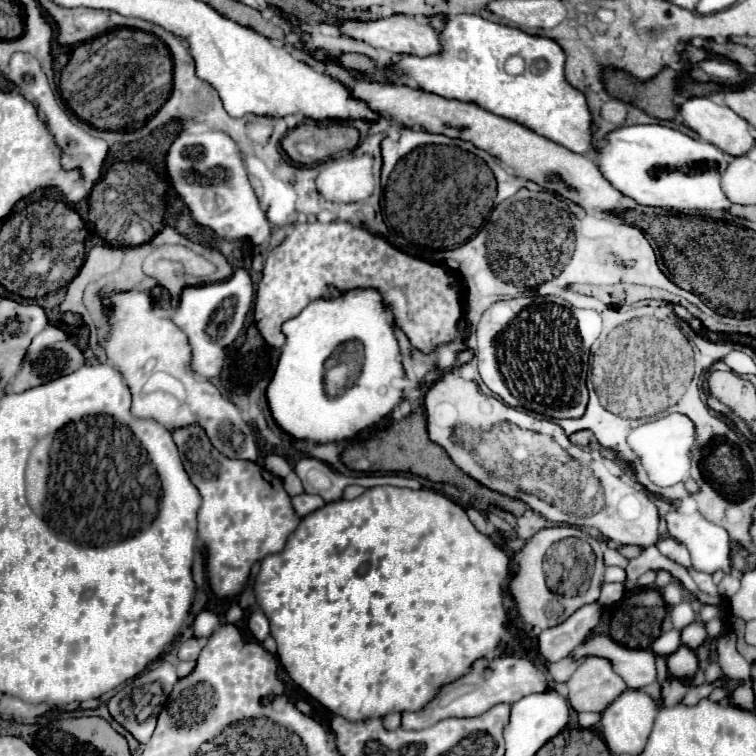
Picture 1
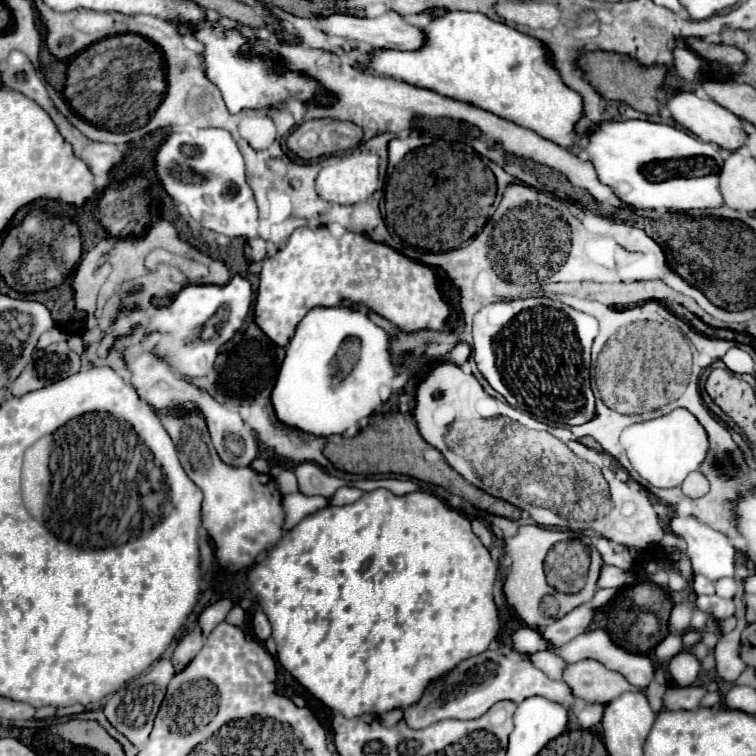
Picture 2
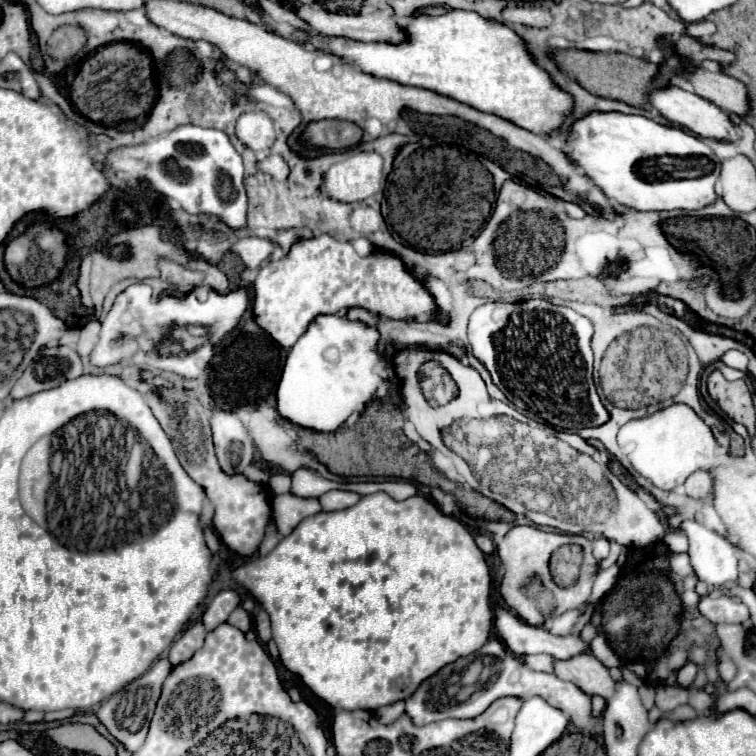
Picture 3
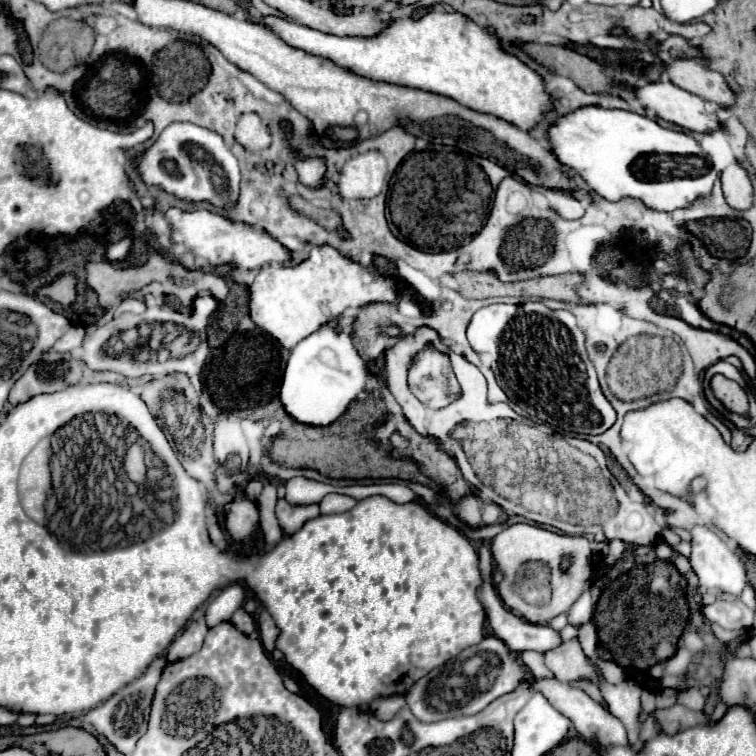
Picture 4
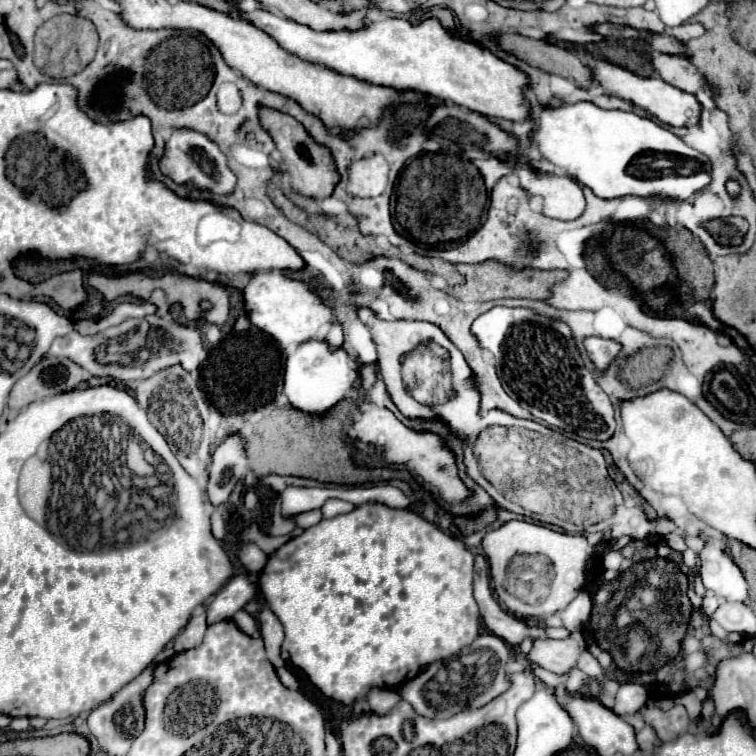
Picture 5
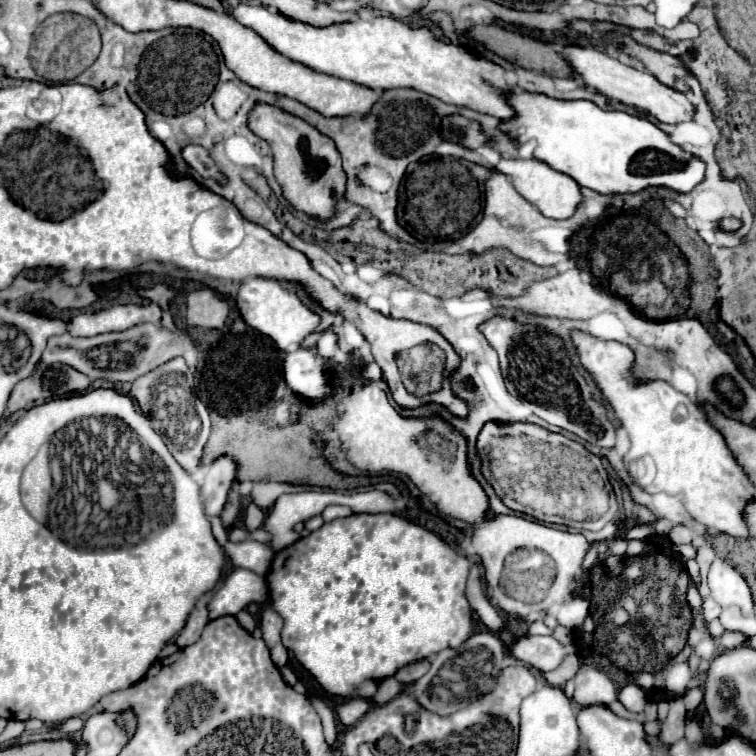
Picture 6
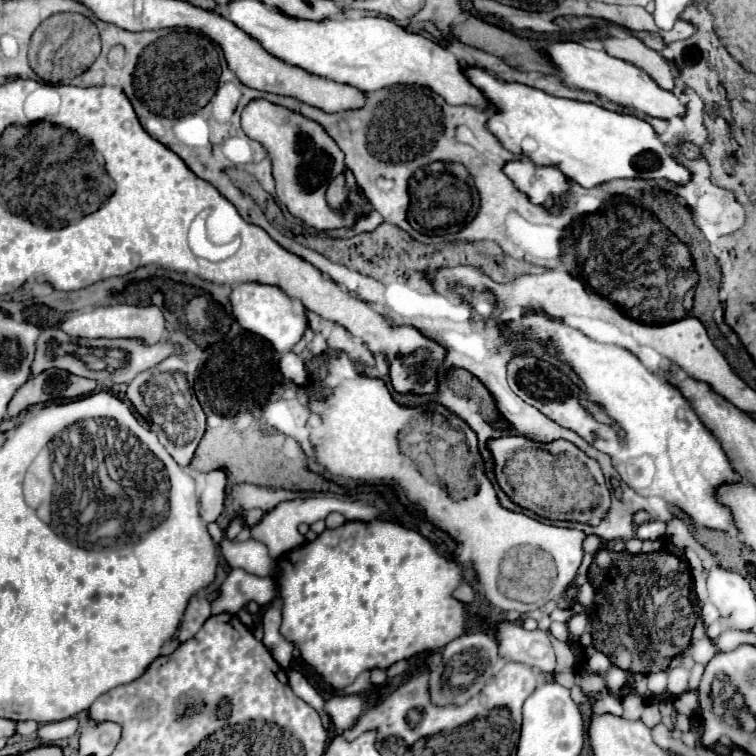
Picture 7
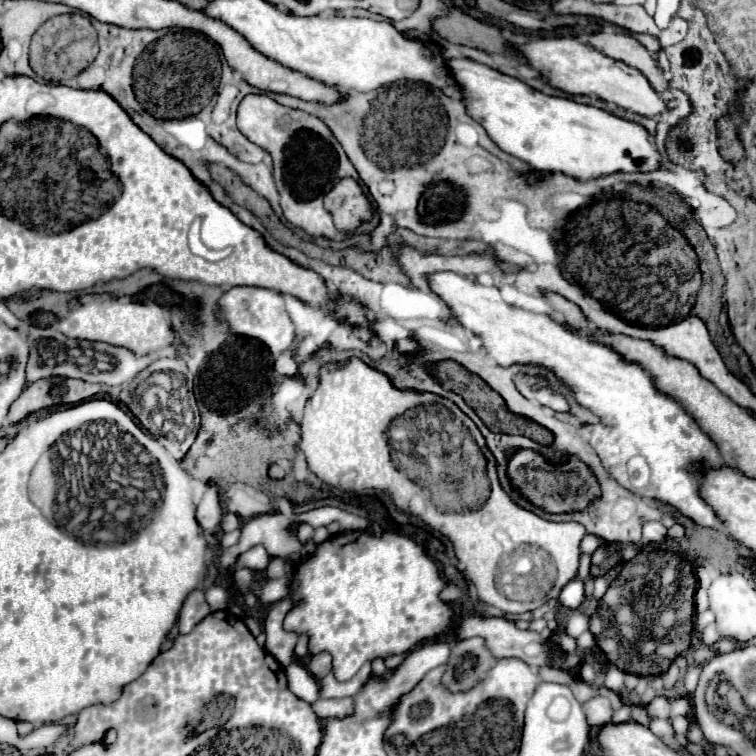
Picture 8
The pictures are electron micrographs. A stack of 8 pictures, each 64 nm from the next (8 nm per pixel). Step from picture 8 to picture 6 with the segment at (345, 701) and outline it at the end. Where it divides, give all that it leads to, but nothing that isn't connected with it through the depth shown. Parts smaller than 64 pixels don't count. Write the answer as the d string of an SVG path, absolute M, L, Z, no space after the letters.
M354 696L350 700L344 700L342 704L336 704L334 706L334 712L338 714L338 722L342 726L350 728L352 724L356 724L364 716L364 712L370 710L370 706L372 706L370 700L360 698L360 696Z

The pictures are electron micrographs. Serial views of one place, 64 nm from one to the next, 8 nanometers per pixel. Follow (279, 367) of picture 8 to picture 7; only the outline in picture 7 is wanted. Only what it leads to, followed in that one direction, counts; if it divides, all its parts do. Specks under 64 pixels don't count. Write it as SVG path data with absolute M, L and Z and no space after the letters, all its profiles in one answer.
M294 352L284 354L280 358L278 366L280 366L280 372L282 372L284 378L288 378L294 384L300 384L300 386L308 384L308 368L306 368L306 362L298 354L294 354Z

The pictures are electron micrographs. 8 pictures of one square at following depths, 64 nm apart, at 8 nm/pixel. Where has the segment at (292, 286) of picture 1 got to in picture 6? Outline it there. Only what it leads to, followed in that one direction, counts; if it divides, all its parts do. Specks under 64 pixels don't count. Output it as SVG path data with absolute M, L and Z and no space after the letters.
M250 278L246 280L236 294L236 306L244 318L244 322L262 332L264 336L272 338L278 350L290 350L292 346L300 346L310 334L314 334L314 328L320 324L320 318L310 312L298 294L286 292L280 280L266 280L266 278Z

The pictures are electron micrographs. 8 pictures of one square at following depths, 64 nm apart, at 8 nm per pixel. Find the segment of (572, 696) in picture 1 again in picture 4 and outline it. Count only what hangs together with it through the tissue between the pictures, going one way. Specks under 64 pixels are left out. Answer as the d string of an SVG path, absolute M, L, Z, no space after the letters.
M578 638L566 640L564 644L560 644L560 648L552 648L552 652L542 652L542 656L544 664L554 672L560 682L588 678L598 684L598 678L594 676L594 670L588 664L588 658L580 648Z

